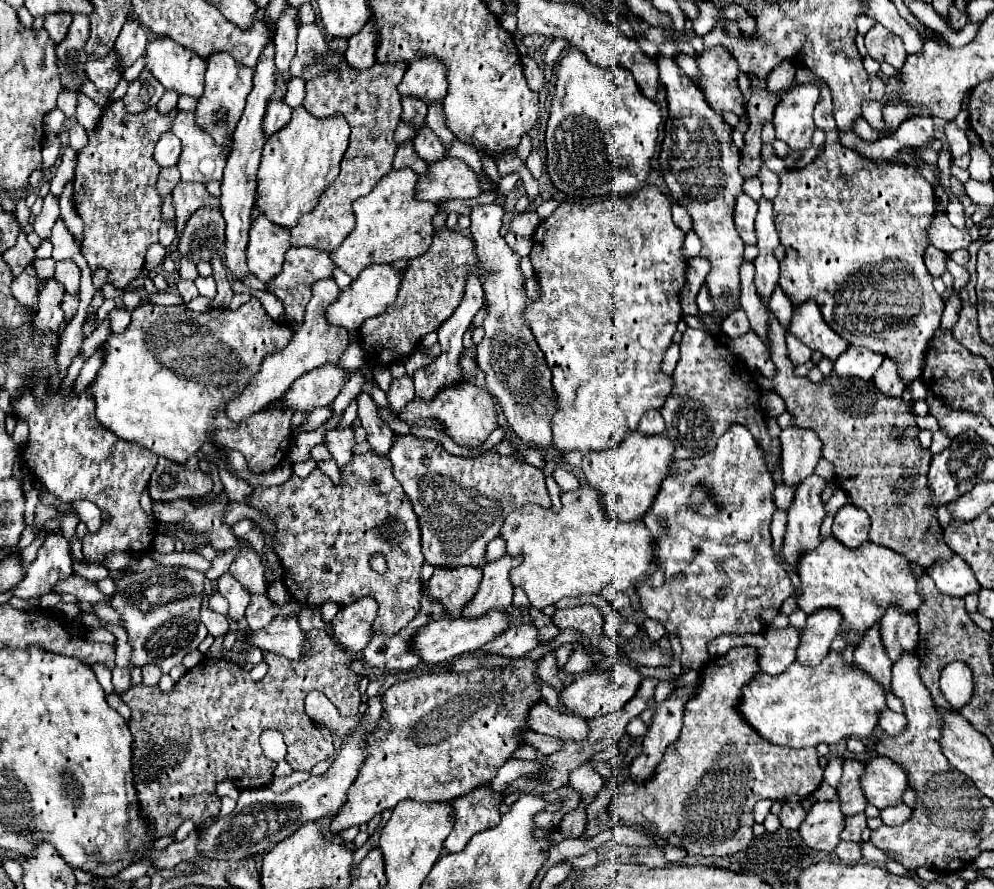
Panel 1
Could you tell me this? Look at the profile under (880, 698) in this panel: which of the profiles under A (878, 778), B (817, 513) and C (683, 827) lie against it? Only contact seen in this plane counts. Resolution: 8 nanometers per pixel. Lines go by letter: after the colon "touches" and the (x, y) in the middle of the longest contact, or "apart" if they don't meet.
A: apart
B: apart
C: touches (756, 730)

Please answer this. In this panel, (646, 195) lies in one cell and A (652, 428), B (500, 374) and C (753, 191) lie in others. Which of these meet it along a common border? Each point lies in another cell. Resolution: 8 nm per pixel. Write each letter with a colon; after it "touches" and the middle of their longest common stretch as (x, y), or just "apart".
A: touches (644, 413)
B: touches (548, 368)
C: apart

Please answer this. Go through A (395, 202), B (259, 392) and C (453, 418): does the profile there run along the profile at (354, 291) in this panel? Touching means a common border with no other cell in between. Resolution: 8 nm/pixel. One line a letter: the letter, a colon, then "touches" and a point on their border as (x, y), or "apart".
A: touches (371, 264)
B: touches (328, 320)
C: apart

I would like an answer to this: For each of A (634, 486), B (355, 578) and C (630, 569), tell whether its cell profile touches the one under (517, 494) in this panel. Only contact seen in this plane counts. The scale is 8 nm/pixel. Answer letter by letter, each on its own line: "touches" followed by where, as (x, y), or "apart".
A: apart
B: touches (410, 502)
C: touches (518, 508)

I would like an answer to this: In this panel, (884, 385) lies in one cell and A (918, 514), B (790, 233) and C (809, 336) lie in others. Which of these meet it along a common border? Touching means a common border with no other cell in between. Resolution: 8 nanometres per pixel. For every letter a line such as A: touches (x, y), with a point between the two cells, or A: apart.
A: touches (882, 392)
B: touches (895, 370)
C: apart

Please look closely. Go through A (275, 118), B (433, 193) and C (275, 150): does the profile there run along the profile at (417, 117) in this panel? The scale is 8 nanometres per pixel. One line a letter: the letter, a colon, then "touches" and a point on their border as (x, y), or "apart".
A: apart
B: apart
C: apart

